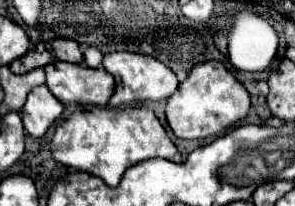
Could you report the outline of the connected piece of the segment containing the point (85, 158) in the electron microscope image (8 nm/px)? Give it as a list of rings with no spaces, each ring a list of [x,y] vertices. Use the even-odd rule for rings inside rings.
[[[77,108],[67,120],[57,124],[51,154],[63,166],[71,166],[81,172],[99,176],[107,186],[117,186],[123,172],[149,158],[165,158],[171,162],[181,162],[181,156],[161,126],[159,118],[149,108]]]

